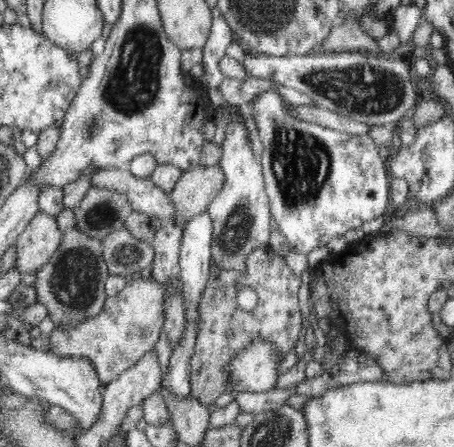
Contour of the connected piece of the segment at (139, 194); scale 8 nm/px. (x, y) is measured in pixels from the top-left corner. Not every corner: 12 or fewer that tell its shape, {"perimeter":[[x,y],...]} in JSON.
{"perimeter":[[96,170],[92,186],[126,195],[134,211],[172,218],[174,203],[149,177]]}

